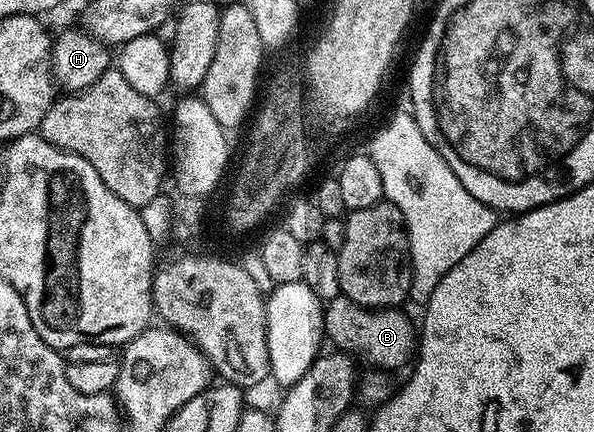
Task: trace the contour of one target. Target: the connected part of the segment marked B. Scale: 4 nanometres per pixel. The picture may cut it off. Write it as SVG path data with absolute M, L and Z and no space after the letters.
M341 295L331 297L324 309L324 333L338 344L335 346L339 350L360 349L374 364L372 366L382 371L394 371L390 369L400 368L406 360L409 362L416 349L415 322L413 325L402 311L398 307L382 307L375 311Z

